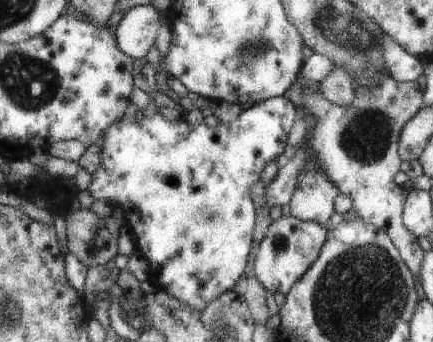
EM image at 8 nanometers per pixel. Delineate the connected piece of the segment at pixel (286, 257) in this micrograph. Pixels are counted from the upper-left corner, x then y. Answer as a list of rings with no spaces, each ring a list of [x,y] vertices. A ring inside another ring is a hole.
[[[282,215],[269,225],[267,234],[259,244],[252,274],[269,292],[287,295],[292,286],[301,280],[305,271],[319,258],[327,236],[328,230],[318,222]]]

